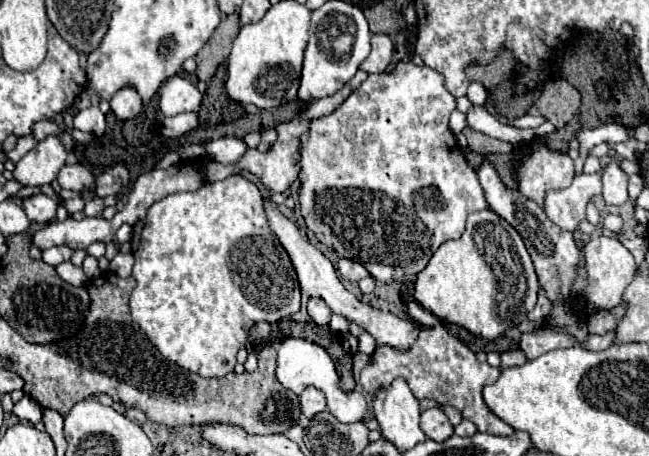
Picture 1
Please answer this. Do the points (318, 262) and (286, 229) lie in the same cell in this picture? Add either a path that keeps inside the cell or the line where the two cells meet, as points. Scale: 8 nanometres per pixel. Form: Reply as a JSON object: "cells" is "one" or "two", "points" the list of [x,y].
{"cells":"one","points":[[299,244]]}

